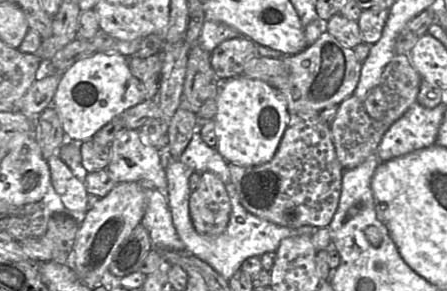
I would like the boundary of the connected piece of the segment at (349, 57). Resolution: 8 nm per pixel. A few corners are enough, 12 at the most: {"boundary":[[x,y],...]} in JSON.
{"boundary":[[325,31],[280,58],[289,112],[338,106],[361,65]]}

